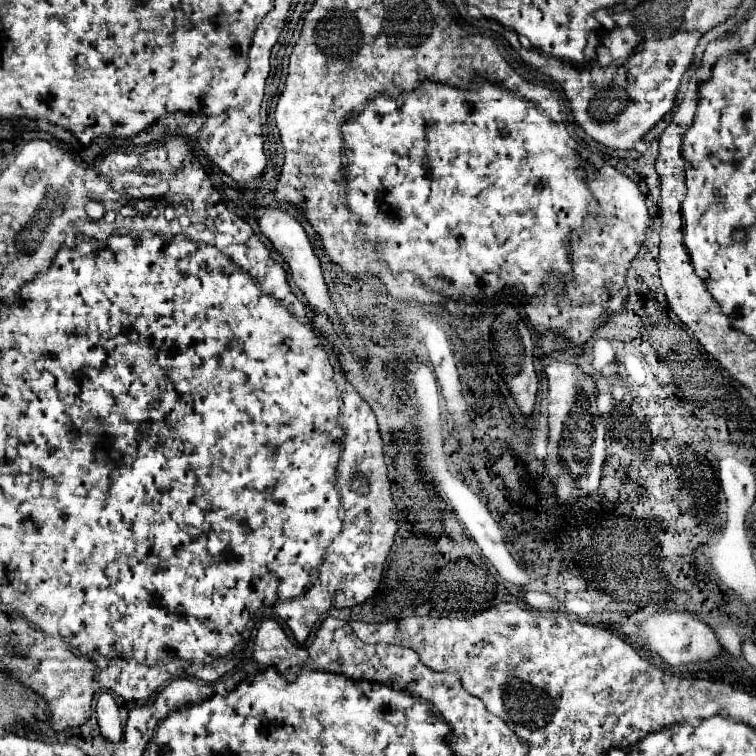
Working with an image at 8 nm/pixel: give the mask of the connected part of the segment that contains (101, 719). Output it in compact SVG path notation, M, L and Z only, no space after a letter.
M109 692L99 694L95 712L97 712L97 722L99 722L99 728L101 728L101 736L107 742L119 742L121 734L123 734L121 718L119 718L119 706L115 704L115 700Z

